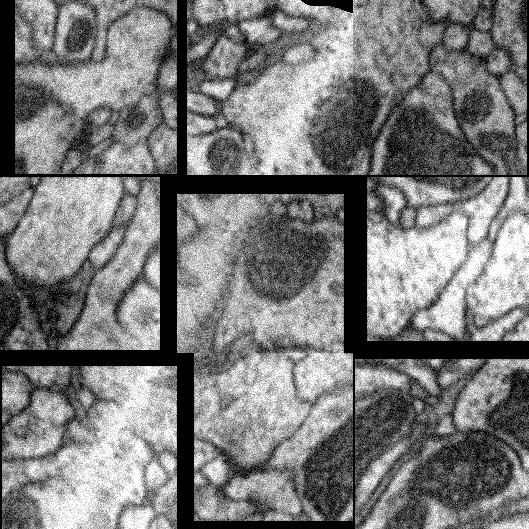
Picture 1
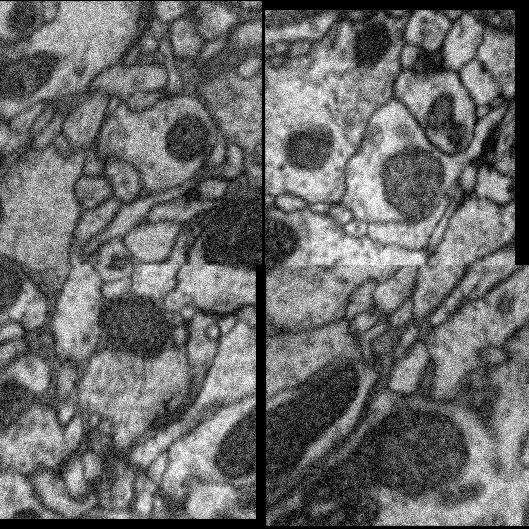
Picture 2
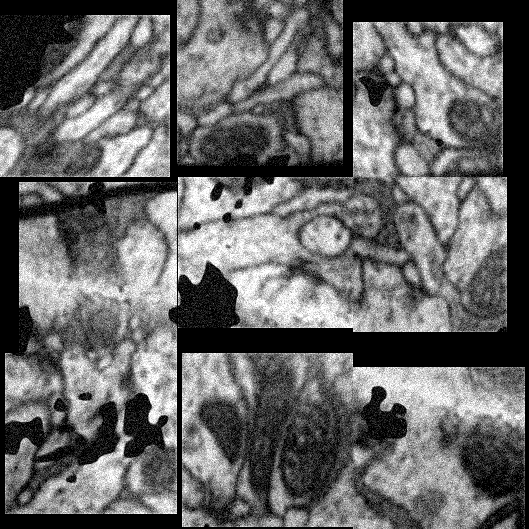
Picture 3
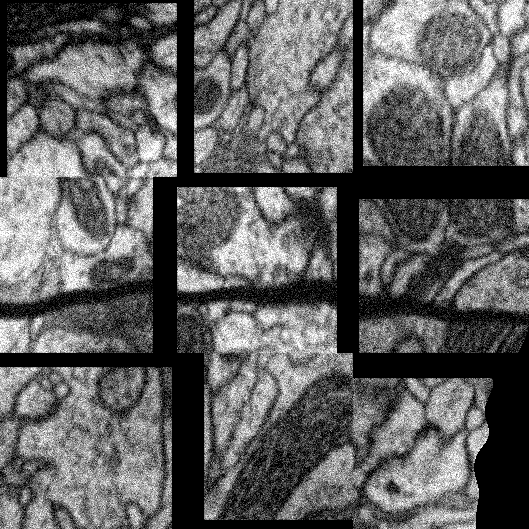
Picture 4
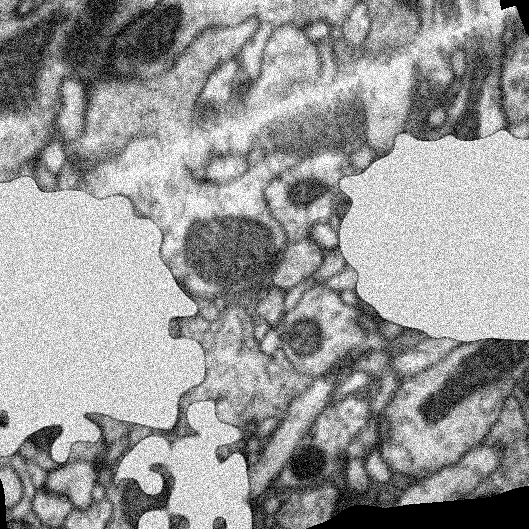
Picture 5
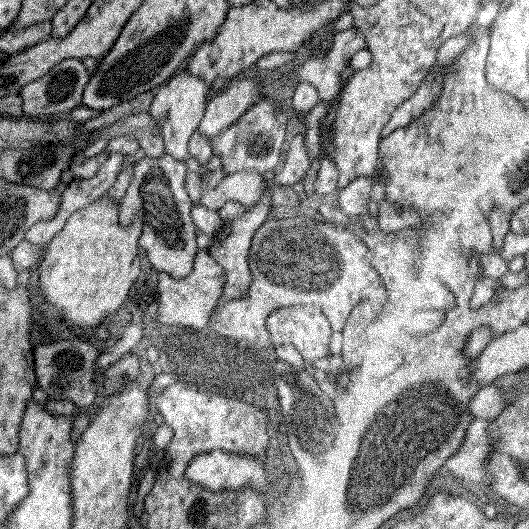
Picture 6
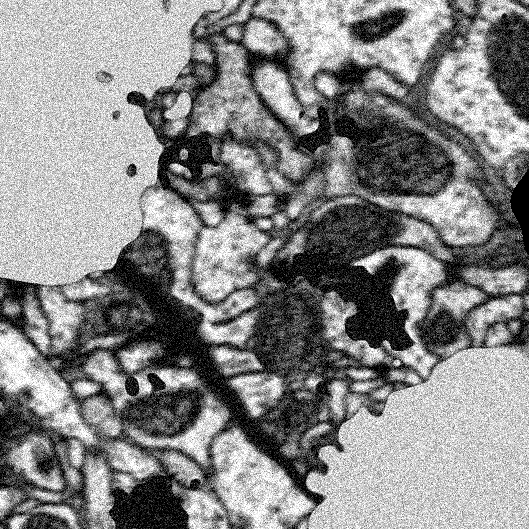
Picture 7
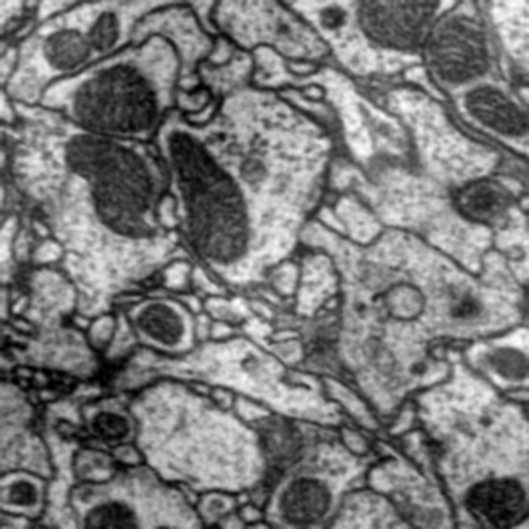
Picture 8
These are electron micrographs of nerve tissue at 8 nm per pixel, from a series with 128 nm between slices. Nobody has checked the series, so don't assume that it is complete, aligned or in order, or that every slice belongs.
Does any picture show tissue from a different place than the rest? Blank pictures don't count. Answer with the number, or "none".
none

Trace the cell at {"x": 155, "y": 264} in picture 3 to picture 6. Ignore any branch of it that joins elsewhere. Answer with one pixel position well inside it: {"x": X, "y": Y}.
{"x": 185, "y": 302}

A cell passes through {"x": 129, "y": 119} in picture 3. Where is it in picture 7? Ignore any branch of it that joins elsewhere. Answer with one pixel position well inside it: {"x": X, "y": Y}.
{"x": 98, "y": 411}

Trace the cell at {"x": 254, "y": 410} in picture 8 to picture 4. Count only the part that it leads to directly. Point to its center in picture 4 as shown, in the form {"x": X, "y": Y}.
{"x": 147, "y": 176}

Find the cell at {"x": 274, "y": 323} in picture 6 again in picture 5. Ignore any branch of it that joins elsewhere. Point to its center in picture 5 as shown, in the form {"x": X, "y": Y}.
{"x": 221, "y": 170}

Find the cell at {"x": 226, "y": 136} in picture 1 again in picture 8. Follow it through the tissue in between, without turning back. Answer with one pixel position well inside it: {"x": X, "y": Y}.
{"x": 166, "y": 323}

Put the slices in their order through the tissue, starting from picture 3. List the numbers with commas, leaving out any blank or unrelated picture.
3, 7, 6, 4, 5, 2, 1, 8

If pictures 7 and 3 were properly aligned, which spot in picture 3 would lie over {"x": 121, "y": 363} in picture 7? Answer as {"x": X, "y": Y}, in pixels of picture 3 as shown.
{"x": 144, "y": 144}

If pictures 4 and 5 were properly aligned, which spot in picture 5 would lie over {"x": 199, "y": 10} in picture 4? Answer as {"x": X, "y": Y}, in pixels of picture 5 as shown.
{"x": 342, "y": 411}

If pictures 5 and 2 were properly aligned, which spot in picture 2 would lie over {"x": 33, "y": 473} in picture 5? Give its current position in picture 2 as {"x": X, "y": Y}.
{"x": 474, "y": 65}

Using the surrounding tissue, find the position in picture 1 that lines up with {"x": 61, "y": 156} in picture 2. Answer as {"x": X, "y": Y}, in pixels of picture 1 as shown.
{"x": 122, "y": 154}

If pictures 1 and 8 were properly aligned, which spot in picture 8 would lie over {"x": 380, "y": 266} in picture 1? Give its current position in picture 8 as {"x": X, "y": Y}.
{"x": 247, "y": 143}

